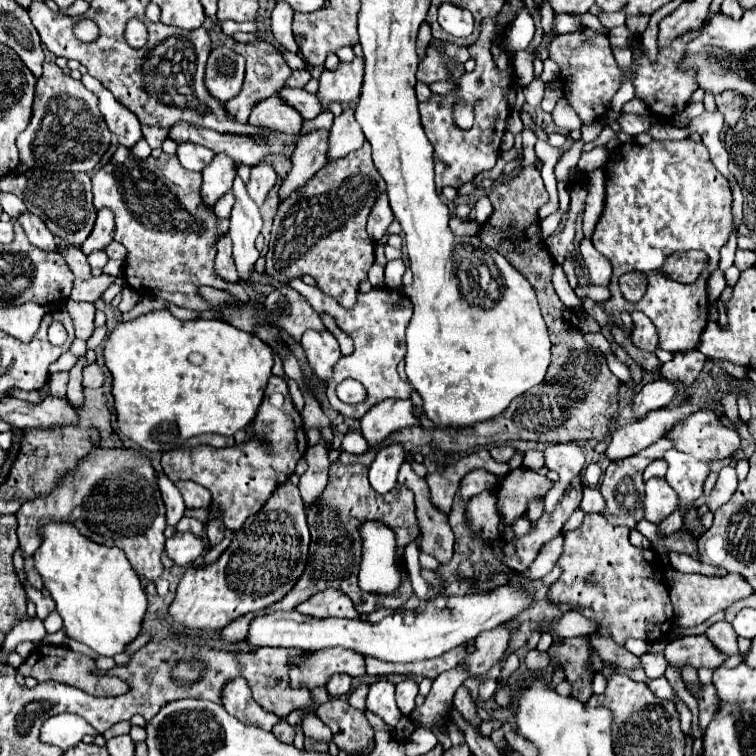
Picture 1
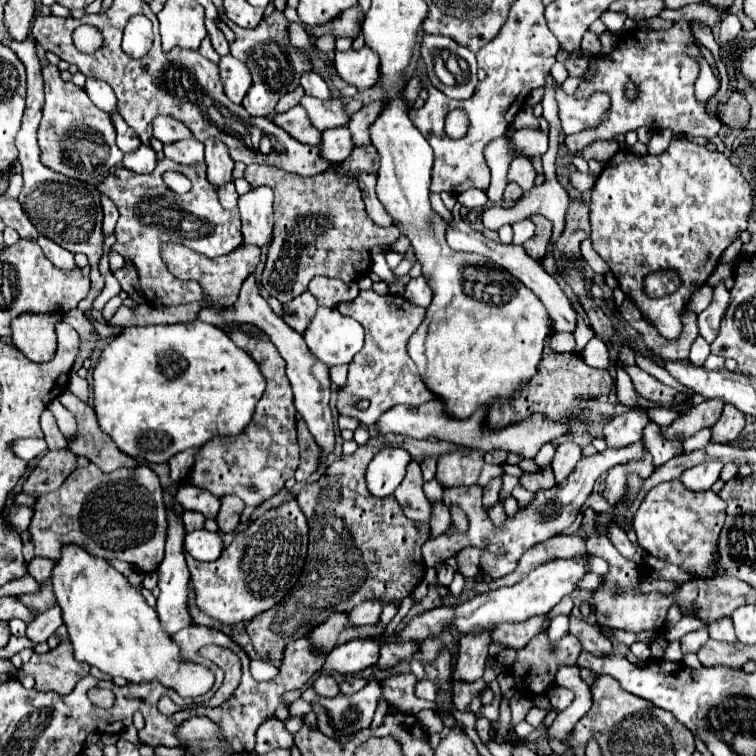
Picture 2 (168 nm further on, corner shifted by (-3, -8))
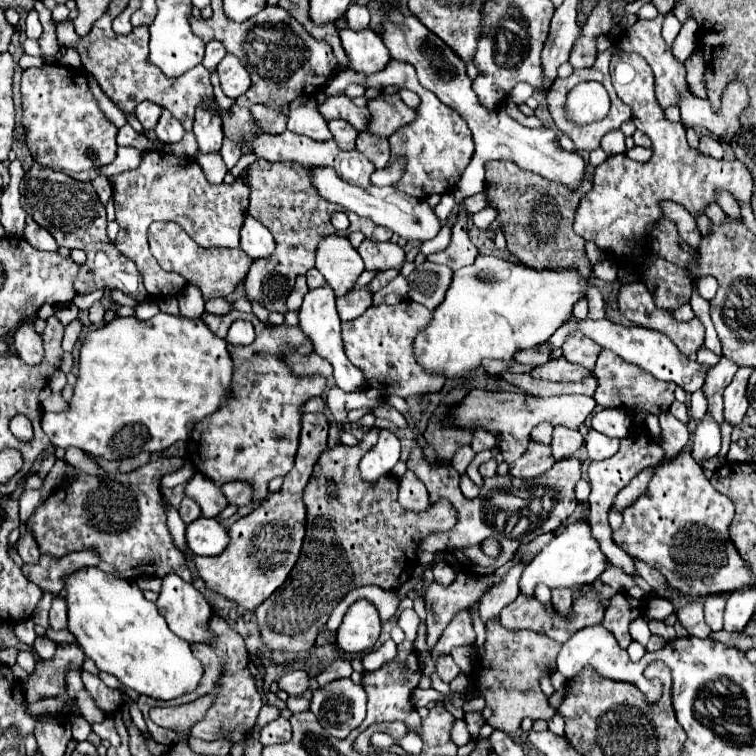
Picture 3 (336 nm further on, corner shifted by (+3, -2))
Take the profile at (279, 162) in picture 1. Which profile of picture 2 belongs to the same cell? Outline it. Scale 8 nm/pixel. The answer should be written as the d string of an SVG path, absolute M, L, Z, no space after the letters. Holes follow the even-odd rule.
M373 145L353 149L351 155L345 159L345 163L339 163L335 169L327 169L327 173L319 173L313 177L295 177L293 173L283 173L283 169L271 169L269 165L249 165L245 169L245 179L251 183L251 187L269 185L275 191L273 241L269 245L267 263L265 263L265 271L261 277L261 285L269 291L269 295L277 297L281 303L287 303L287 301L295 299L297 295L301 295L307 289L307 283L315 275L335 277L335 279L341 279L343 283L353 283L353 281L359 281L361 277L369 275L369 271L371 271L371 253L369 253L371 247L391 245L401 235L399 229L395 229L395 227L389 227L389 229L375 227L373 221L365 213L363 193L361 193L359 185L355 185L353 175L357 171L375 173L377 169L379 169L379 155L377 155L377 149ZM343 171L345 171L345 175L351 175L353 179L349 183L345 183L345 179L343 179L343 187L341 187L341 185L335 185L339 181L333 181L333 179L341 177Z

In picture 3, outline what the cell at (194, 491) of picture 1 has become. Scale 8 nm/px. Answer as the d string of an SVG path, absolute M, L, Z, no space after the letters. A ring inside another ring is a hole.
M201 473L193 475L193 479L185 487L185 493L187 497L197 501L205 517L217 517L229 505L223 491L217 489L217 485L211 479L205 479L205 475Z

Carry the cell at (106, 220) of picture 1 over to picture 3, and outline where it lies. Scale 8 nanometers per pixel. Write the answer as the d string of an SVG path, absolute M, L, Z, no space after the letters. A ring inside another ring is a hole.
M97 177L97 179L93 181L93 187L95 187L95 191L97 191L101 203L107 205L107 201L109 201L109 197L111 197L111 185L109 185L109 179L107 179L107 177Z

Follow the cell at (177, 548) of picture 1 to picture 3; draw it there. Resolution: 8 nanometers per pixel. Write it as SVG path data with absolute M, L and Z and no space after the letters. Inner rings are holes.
M199 517L187 525L187 545L197 555L219 555L229 545L229 529L217 519Z

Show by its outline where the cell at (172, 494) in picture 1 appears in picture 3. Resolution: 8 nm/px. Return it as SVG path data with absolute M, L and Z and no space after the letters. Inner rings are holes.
M169 573L163 579L163 587L161 587L161 593L159 593L159 599L157 599L157 607L159 607L159 613L165 617L169 629L177 637L185 639L191 645L193 643L207 643L207 645L211 645L211 641L213 641L213 631L209 627L209 621L213 617L211 605L207 603L207 599L191 583L183 581L175 573Z

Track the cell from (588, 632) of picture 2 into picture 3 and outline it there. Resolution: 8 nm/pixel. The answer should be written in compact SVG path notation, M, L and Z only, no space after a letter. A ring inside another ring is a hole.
M567 587L551 589L551 601L553 601L553 607L557 607L559 613L561 613L563 617L567 617L569 607L571 607L571 603L573 603L573 591L567 589Z

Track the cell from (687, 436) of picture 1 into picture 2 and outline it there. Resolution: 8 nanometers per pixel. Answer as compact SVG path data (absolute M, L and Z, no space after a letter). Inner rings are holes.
M725 405L719 421L711 427L709 443L733 443L745 427L745 415L733 405Z

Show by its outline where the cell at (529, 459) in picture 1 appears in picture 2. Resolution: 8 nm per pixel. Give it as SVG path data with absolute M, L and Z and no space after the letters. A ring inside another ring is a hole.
M545 443L541 449L539 449L539 455L535 455L535 465L543 467L543 465L549 465L551 459L553 459L553 453L555 453L555 443Z

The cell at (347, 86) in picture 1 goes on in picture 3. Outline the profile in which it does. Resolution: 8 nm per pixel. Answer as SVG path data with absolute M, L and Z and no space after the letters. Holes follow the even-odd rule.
M365 27L361 31L341 29L339 35L353 71L363 71L371 75L385 69L391 61L383 39L371 27Z

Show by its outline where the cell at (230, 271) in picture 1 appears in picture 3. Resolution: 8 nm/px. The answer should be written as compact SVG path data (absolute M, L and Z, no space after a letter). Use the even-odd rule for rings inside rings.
M157 221L149 227L149 249L157 263L168 272L176 272L187 279L187 283L193 283L201 289L203 299L215 299L215 297L227 297L233 293L233 289L245 279L253 259L249 259L241 249L223 249L223 247L211 247L205 249L197 245L185 229L181 229L173 221Z

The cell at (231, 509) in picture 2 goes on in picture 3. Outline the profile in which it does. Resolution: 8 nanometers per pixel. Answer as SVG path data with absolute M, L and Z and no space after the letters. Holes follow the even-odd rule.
M235 479L235 481L225 483L221 489L223 489L223 493L225 493L225 497L227 497L229 503L235 503L239 507L251 503L251 487L249 487L247 481Z

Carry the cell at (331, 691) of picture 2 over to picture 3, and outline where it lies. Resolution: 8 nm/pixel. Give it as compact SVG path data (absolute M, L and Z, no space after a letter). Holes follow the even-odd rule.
M289 671L283 677L277 679L277 685L281 691L285 691L287 695L303 695L309 687L311 677L305 671Z

